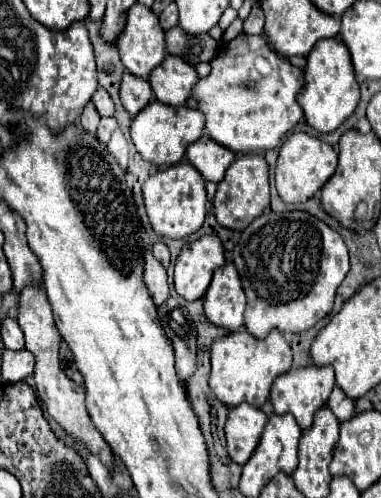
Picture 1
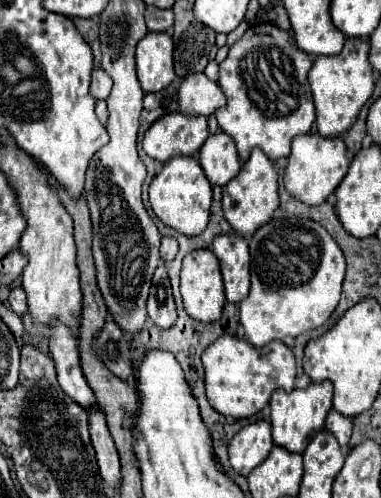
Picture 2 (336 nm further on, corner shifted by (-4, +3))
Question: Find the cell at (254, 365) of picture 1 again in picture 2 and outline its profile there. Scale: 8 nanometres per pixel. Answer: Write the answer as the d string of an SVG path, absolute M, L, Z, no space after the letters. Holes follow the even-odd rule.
M224 333L202 353L202 363L206 369L206 395L212 407L224 417L246 419L262 411L262 407L270 401L272 391L294 389L296 361L292 349L282 341L252 347L246 339Z

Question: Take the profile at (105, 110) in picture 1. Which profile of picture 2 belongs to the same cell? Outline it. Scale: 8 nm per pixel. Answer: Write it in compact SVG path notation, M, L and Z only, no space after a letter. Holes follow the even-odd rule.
M94 69L92 71L92 85L90 85L90 95L94 99L106 99L112 87L112 79L106 75L106 71L102 69Z

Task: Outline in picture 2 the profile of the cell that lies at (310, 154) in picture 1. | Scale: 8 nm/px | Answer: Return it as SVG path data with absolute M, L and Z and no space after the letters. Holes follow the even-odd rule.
M318 133L294 137L292 153L284 171L284 187L294 199L308 205L320 205L340 185L340 181L348 173L348 165L350 161L346 157L346 145L340 137L322 137Z

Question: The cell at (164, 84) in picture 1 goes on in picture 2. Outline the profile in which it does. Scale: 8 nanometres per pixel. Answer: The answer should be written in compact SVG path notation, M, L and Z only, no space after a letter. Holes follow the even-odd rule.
M192 73L186 75L178 85L178 105L182 115L208 117L218 107L226 105L226 97L204 73Z

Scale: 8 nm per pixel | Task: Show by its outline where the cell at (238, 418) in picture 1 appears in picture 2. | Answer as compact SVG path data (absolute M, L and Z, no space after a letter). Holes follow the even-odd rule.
M256 421L242 427L228 445L228 457L236 473L248 475L260 465L272 449L272 425L270 421Z

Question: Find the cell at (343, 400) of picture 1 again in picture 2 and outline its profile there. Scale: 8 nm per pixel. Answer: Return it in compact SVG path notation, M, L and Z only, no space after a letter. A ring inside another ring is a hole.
M332 409L328 413L324 429L328 429L330 433L336 435L336 439L338 439L338 443L340 443L340 447L344 451L348 449L348 441L350 441L350 435L352 435L352 419L350 417L344 417L342 413L338 413L336 409Z

